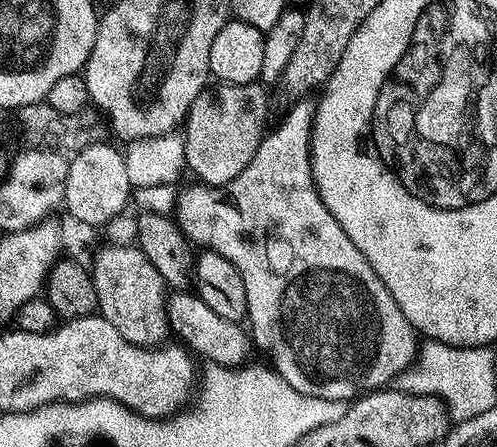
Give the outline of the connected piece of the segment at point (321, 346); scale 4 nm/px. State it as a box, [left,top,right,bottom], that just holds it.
[174,99,418,402]

